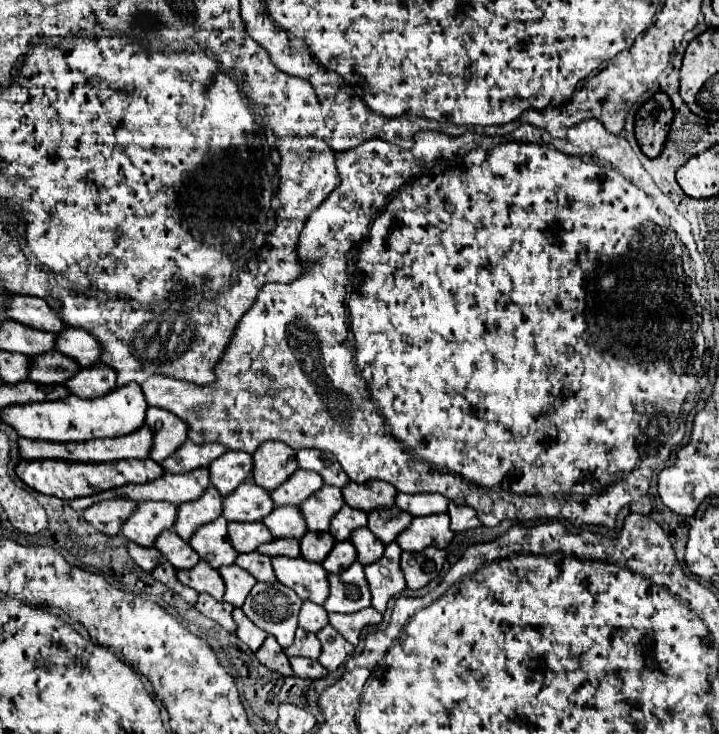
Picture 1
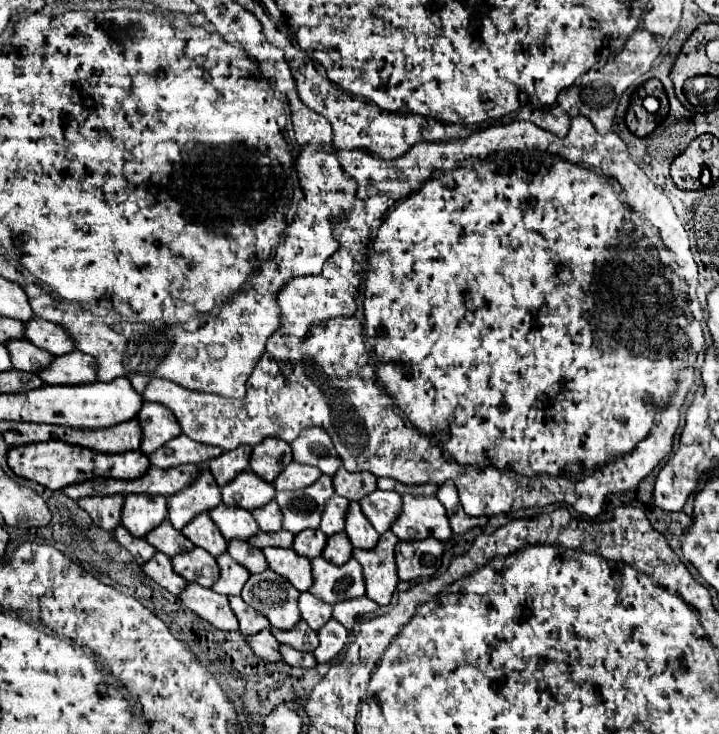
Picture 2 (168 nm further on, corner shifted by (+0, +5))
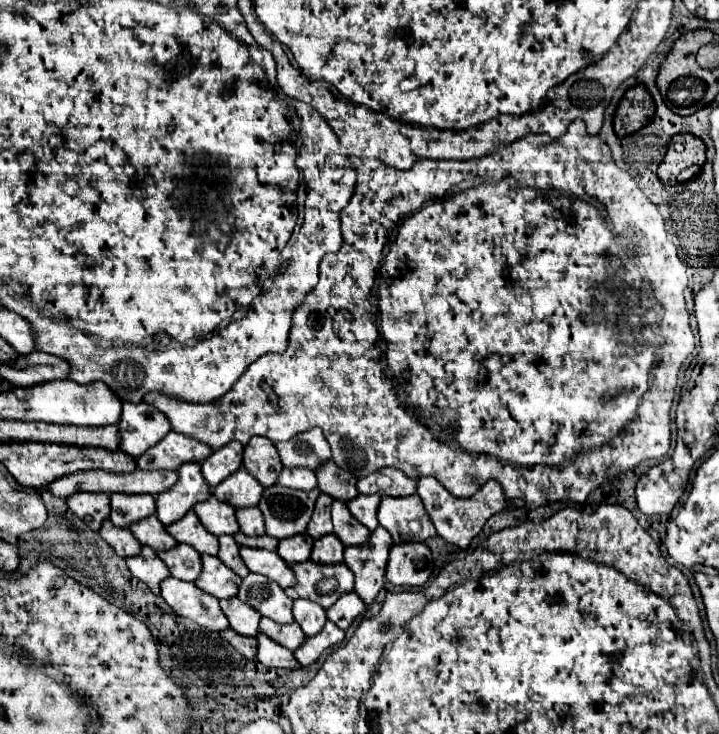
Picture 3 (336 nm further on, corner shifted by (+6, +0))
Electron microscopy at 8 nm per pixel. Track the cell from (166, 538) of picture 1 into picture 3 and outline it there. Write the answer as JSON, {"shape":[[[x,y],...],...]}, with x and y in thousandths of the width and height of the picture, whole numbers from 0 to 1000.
{"shape":[[[218,703],[199,706],[196,711],[188,711],[185,717],[179,717],[179,722],[188,728],[188,733],[199,744],[210,744],[216,752],[238,749],[241,744],[246,744],[243,733],[238,733],[238,728],[232,728],[229,717],[218,708]]]}

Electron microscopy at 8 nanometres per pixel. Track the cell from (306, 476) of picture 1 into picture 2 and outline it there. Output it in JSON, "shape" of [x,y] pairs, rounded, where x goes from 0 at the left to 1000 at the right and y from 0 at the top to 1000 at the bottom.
{"shape":[[[405,631],[402,636],[394,639],[394,644],[382,653],[382,666],[385,669],[413,669],[435,661],[446,650],[446,642],[441,636],[427,636],[419,631]]]}

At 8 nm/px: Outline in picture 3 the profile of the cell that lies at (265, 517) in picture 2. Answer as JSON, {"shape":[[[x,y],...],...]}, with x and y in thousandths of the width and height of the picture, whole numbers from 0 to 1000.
{"shape":[[[357,689],[352,692],[338,692],[338,695],[327,695],[332,719],[338,728],[344,730],[360,730],[369,728],[369,714],[366,714],[366,703],[363,695]]]}

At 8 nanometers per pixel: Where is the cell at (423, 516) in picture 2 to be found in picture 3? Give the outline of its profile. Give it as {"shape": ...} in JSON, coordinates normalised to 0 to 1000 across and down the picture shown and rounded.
{"shape":[[[580,673],[561,678],[533,676],[524,708],[547,730],[549,741],[588,738],[605,730],[605,717],[599,717],[599,706],[594,706],[594,695]]]}

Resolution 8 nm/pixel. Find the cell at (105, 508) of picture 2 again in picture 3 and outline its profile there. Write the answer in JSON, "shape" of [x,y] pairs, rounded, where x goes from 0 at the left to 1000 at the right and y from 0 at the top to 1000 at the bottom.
{"shape":[[[107,670],[93,678],[93,689],[127,719],[138,722],[146,706],[152,706],[152,676],[129,670]]]}

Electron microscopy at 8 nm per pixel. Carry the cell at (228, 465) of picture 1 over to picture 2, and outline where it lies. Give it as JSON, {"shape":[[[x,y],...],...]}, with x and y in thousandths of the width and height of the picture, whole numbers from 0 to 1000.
{"shape":[[[335,606],[324,614],[313,614],[305,623],[293,625],[291,639],[302,655],[305,663],[313,663],[321,653],[327,653],[330,644],[341,642],[346,634],[346,623],[349,623],[349,609],[346,606]]]}

